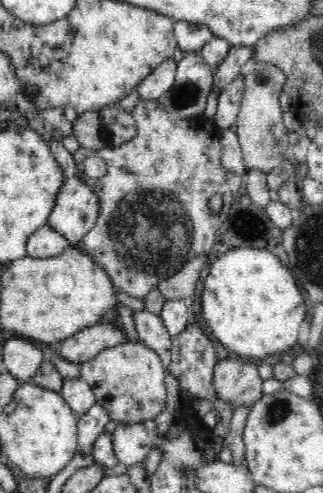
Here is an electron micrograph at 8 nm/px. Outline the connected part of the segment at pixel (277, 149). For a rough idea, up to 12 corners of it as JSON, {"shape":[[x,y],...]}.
{"shape":[[255,62],[236,117],[246,169],[269,174],[289,145],[286,79]]}

